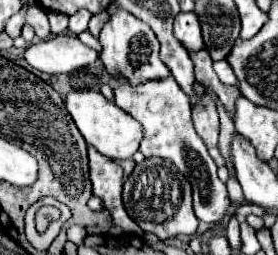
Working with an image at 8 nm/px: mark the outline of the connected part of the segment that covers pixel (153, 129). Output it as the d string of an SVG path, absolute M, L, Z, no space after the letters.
M122 74L114 76L114 98L116 106L136 118L144 128L144 138L140 142L140 152L150 158L158 156L170 160L192 184L194 194L194 214L198 220L208 224L218 224L228 212L230 198L226 192L226 184L222 184L216 176L216 164L210 158L202 138L196 134L192 126L190 100L184 96L180 86L172 76L166 80L146 80L146 84L128 84Z

